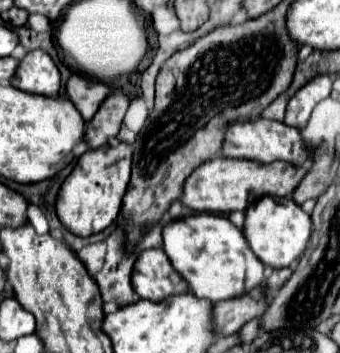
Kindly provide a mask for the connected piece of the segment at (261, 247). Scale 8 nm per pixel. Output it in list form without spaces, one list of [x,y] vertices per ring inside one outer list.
[[[262,197],[254,205],[250,205],[244,213],[244,237],[252,247],[254,255],[274,269],[290,267],[304,249],[308,247],[308,239],[312,233],[310,215],[306,215],[292,199],[276,199],[276,197]]]

